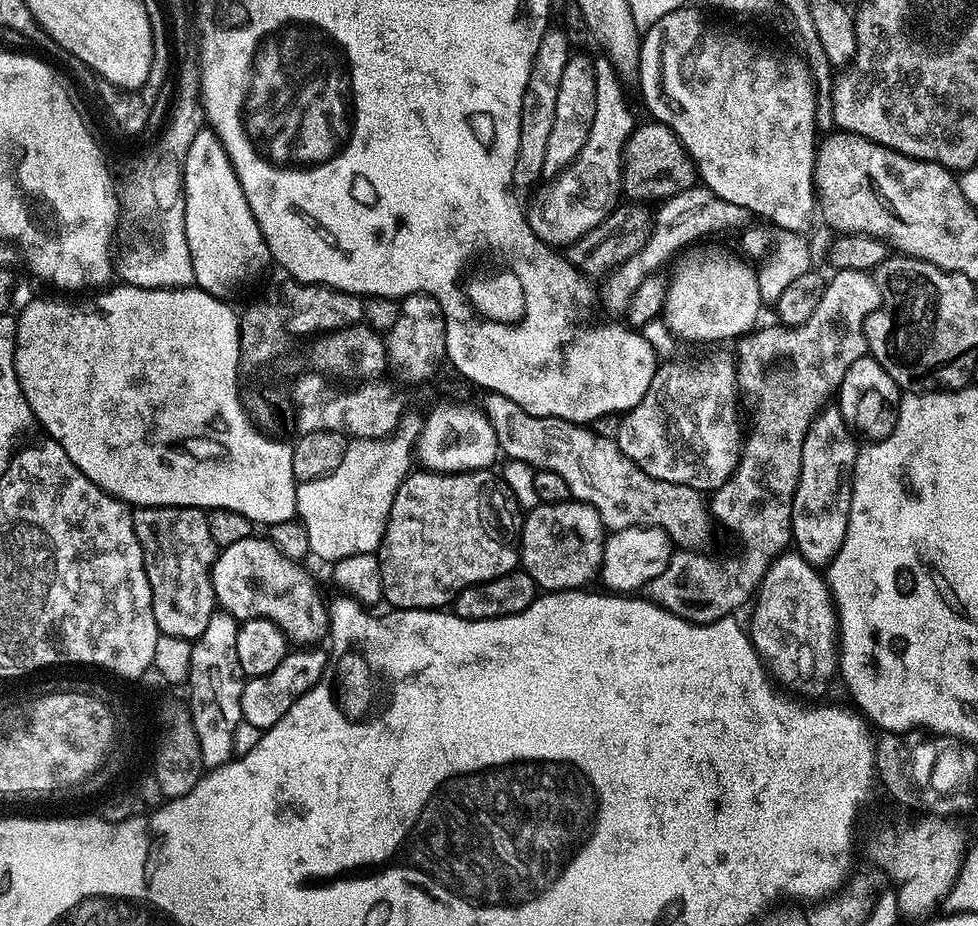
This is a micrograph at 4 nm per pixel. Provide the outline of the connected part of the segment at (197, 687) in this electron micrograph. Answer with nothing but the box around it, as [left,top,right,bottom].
[186,611,246,770]

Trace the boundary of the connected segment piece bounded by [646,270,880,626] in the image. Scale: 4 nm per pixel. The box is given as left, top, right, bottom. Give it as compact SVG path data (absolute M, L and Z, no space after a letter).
M839 270L835 273L836 277L833 280L829 279L824 285L824 293L822 294L822 302L818 302L818 307L815 308L814 314L810 314L810 318L806 318L806 322L802 322L796 328L789 328L787 326L775 326L776 328L764 328L765 326L757 327L755 330L748 333L747 336L739 337L738 343L735 345L736 352L734 351L736 363L736 374L738 384L741 389L744 388L748 391L750 399L756 403L756 413L752 416L752 428L750 424L750 431L747 433L744 441L744 446L740 454L740 462L736 467L736 473L724 483L721 488L717 488L710 496L710 512L717 521L720 520L733 532L734 535L740 539L740 544L744 547L744 553L741 554L740 560L711 560L708 556L700 556L699 551L696 550L676 550L673 551L670 562L666 566L666 570L662 570L662 574L658 574L658 578L651 580L646 586L646 593L648 592L647 599L651 603L656 604L659 608L663 608L665 612L674 614L680 620L688 621L692 626L711 626L715 620L723 620L731 617L732 612L736 612L744 603L751 601L755 597L762 578L766 574L766 570L779 556L783 556L785 552L789 551L790 545L793 543L792 538L792 503L794 502L794 494L798 490L798 478L802 470L802 442L806 442L806 436L810 430L812 423L815 422L816 417L829 407L830 401L828 400L837 395L840 391L840 383L846 374L846 370L850 366L854 366L854 362L858 362L858 358L862 358L868 352L868 343L866 342L866 334L864 333L864 323L877 306L880 305L880 291L876 285L875 279L869 273L858 272L854 270Z

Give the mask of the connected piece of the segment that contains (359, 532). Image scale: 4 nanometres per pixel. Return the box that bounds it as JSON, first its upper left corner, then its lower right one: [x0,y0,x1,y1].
[296,407,423,564]

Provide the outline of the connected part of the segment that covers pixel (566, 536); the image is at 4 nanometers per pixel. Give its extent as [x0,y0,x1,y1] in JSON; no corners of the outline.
[518,498,606,594]

